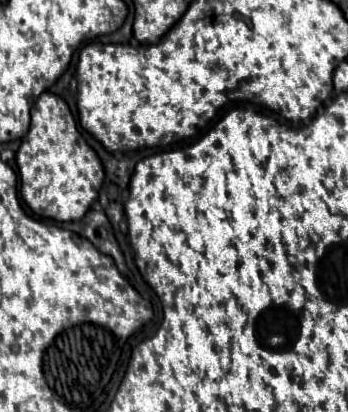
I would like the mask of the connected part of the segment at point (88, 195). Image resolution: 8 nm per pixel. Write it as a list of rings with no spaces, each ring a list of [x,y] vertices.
[[[42,93],[32,105],[30,115],[30,131],[16,151],[22,199],[40,217],[60,223],[78,221],[98,197],[104,179],[102,163],[94,149],[78,133],[68,105],[58,95]]]

